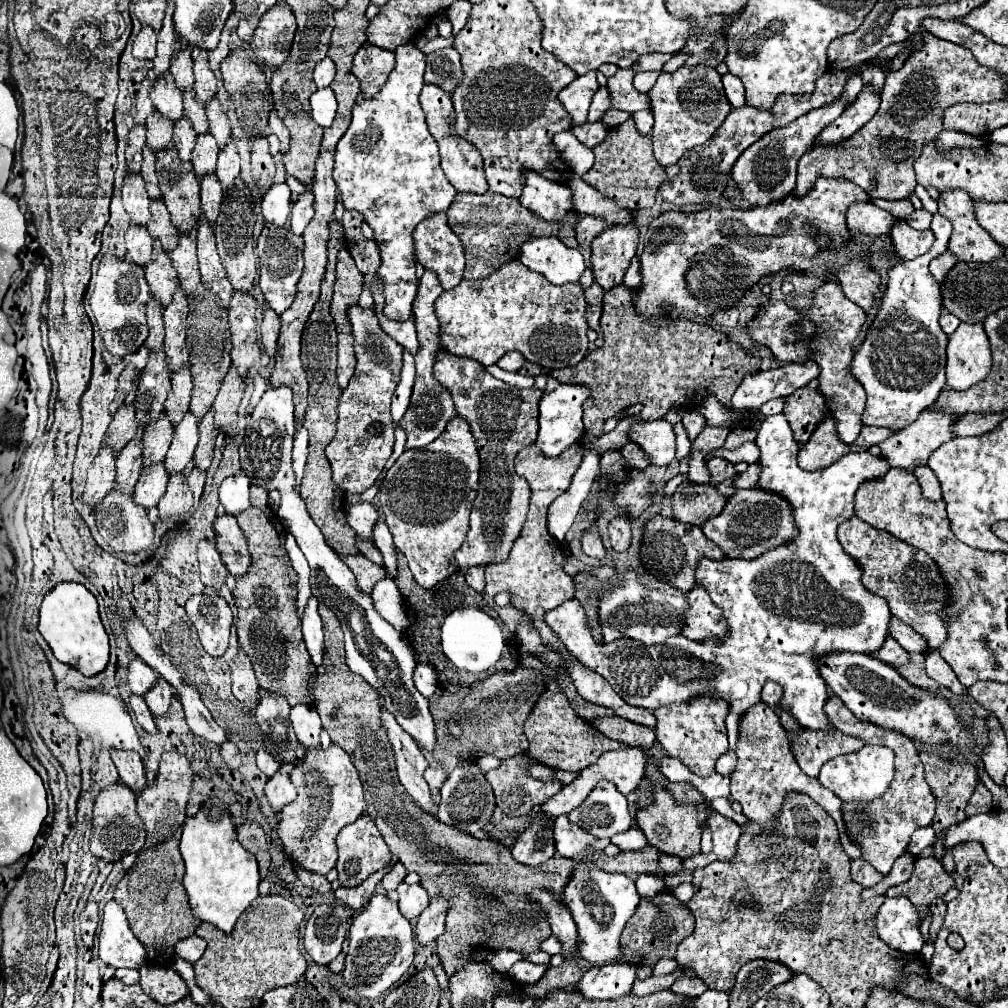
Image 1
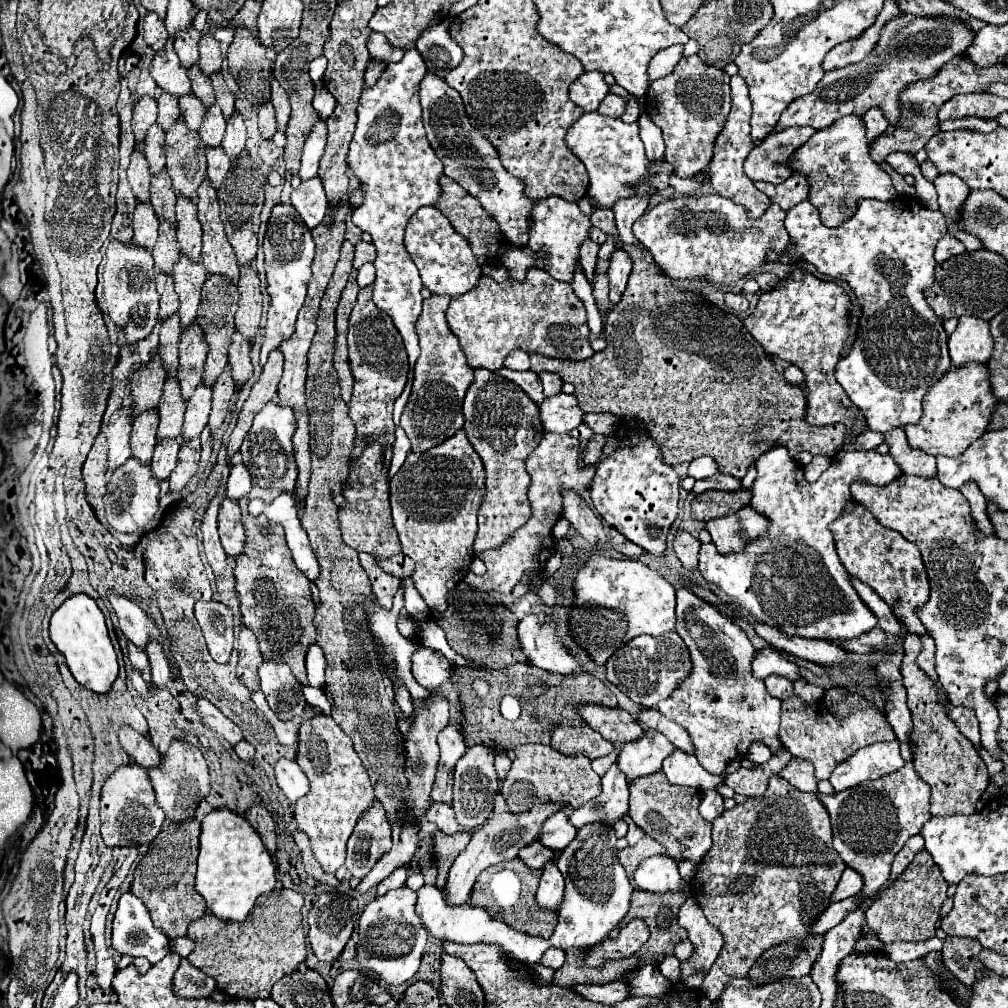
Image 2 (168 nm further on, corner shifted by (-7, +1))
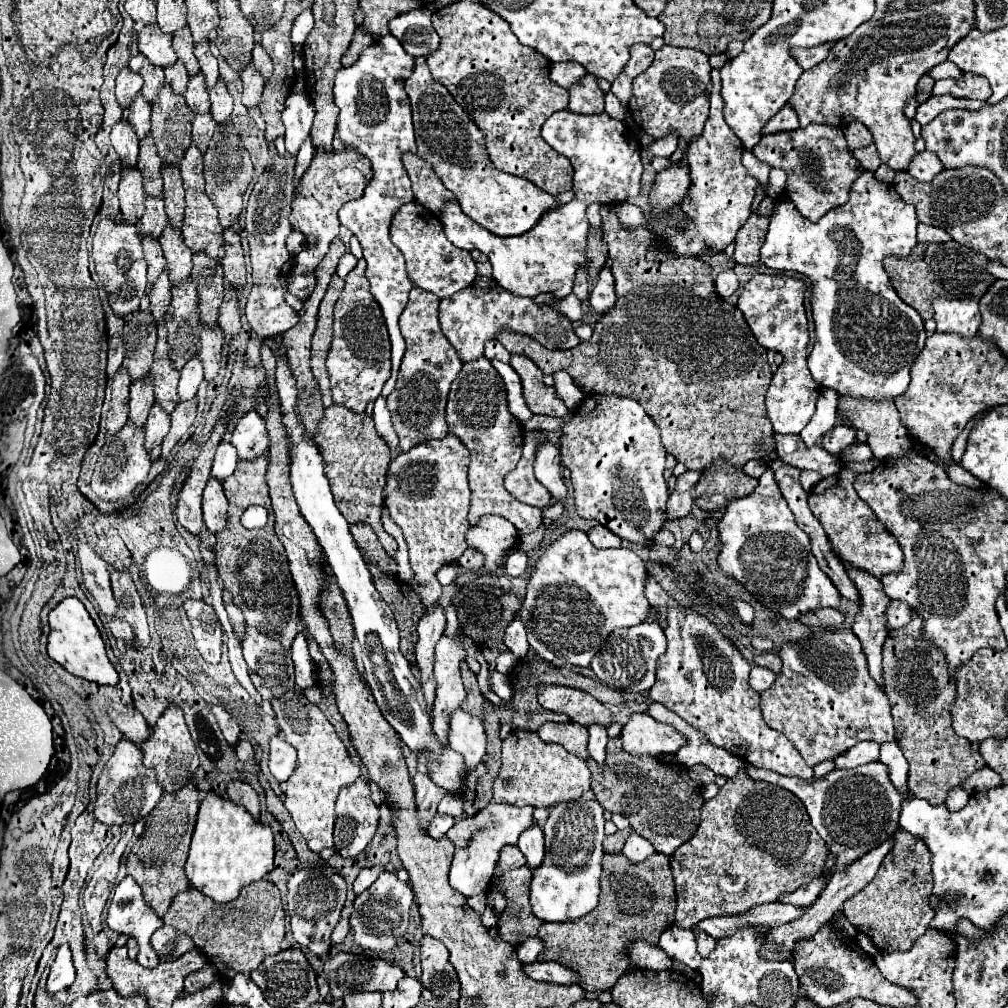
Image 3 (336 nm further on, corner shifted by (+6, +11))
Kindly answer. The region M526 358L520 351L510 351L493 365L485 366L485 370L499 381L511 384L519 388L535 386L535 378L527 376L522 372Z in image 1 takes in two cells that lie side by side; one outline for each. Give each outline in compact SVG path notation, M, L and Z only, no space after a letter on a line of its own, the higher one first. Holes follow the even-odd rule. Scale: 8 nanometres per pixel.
M510 351L506 355L502 356L501 359L495 363L498 367L501 367L508 372L519 372L522 371L526 358L520 354L520 351Z
M487 365L485 370L490 375L496 377L499 381L504 381L506 384L511 384L519 388L529 388L535 386L535 378L527 376L524 372L508 372L498 367L498 365Z

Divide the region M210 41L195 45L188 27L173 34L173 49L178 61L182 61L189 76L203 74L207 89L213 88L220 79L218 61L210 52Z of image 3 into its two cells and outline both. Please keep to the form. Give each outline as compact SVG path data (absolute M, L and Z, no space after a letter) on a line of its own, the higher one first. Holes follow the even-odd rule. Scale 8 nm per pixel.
M188 27L173 34L174 53L176 53L178 61L182 61L182 65L191 77L201 73L199 62L194 54L194 48L195 44Z
M204 40L195 45L194 54L199 62L201 74L204 75L205 86L207 89L213 88L219 78L218 61L210 52L209 44L211 40Z

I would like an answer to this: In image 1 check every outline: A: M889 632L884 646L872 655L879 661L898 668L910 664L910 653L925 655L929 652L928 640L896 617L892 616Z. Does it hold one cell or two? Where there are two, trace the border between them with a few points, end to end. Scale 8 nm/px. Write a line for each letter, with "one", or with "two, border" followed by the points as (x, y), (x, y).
A: two, border (890, 636), (900, 644), (910, 652)

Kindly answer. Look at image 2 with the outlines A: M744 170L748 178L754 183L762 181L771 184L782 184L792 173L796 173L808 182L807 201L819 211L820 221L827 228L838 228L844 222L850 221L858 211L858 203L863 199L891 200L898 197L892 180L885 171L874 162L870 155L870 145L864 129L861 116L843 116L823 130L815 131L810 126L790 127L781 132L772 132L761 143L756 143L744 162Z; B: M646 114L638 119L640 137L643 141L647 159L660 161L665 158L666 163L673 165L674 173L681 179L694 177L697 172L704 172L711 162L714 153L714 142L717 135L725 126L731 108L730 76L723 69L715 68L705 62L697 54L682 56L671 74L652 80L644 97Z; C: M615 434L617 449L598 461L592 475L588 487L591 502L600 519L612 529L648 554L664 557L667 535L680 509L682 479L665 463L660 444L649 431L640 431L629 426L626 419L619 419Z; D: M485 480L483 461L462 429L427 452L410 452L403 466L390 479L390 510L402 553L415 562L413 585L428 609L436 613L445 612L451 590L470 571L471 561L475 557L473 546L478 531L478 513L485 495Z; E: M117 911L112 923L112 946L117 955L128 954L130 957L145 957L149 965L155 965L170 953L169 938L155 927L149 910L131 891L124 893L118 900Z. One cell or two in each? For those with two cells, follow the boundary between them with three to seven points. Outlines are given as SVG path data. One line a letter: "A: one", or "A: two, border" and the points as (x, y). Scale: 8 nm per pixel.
A: two, border (815, 133), (787, 159), (787, 167), (792, 172)
B: two, border (646, 112), (647, 116), (660, 129), (664, 143), (664, 156)
C: one
D: one
E: one

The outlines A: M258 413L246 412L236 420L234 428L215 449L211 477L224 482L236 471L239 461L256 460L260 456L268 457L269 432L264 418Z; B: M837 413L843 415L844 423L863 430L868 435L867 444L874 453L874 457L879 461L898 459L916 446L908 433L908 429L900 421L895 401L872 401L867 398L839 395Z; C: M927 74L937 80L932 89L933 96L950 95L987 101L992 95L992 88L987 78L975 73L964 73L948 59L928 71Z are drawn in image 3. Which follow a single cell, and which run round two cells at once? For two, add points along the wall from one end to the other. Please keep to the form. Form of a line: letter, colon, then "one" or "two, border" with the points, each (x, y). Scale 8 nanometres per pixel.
A: two, border (229, 433), (230, 443), (236, 450), (239, 460)
B: one
C: two, border (964, 73), (958, 78), (941, 78), (937, 80)

